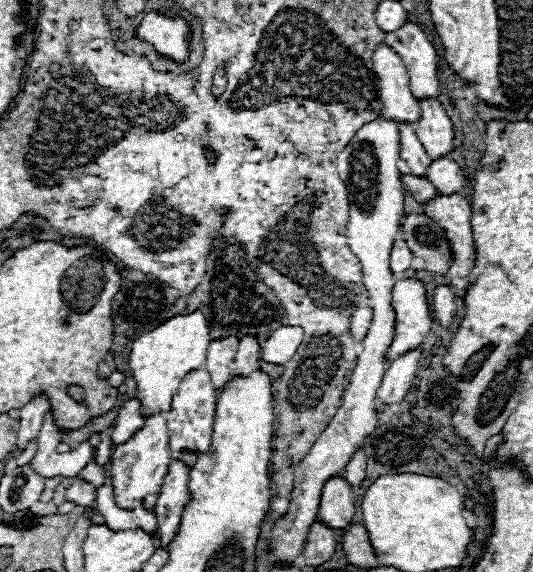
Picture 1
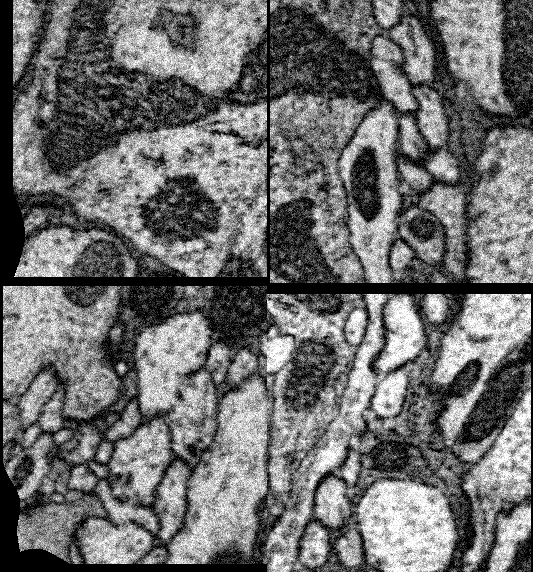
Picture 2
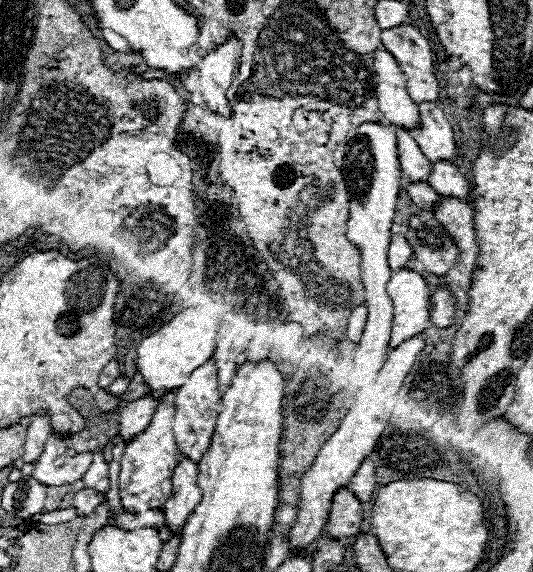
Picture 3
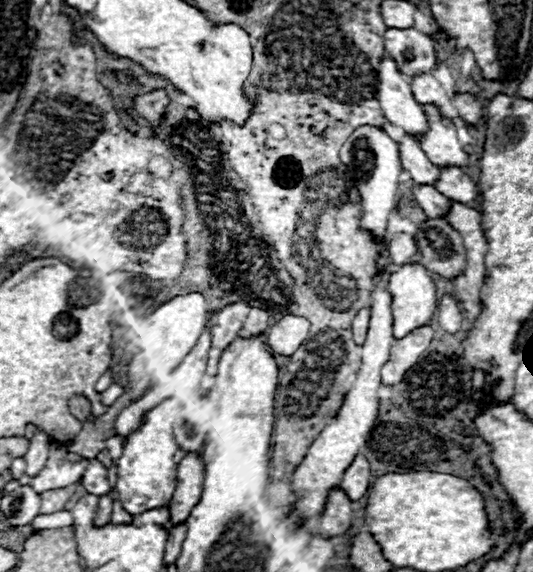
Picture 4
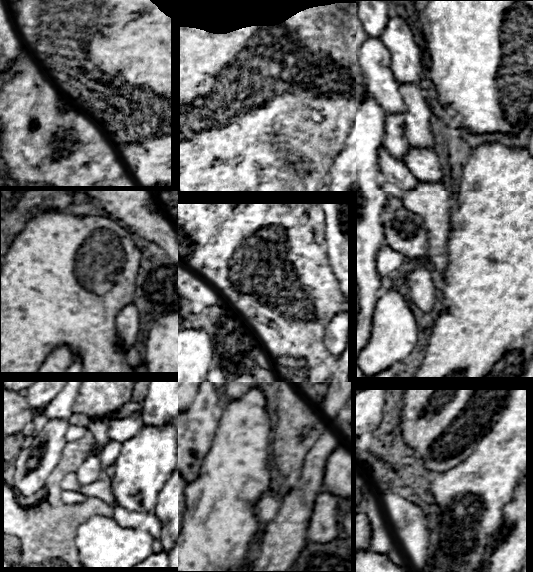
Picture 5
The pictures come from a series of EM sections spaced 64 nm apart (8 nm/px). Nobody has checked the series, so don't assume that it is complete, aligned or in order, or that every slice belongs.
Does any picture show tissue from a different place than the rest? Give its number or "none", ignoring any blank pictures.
none

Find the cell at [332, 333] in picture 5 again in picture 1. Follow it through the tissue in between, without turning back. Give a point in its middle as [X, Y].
[360, 324]

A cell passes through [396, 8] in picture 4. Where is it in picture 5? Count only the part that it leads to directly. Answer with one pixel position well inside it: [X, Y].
[374, 13]

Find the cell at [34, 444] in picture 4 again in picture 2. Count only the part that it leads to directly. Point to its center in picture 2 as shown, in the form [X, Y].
[44, 387]

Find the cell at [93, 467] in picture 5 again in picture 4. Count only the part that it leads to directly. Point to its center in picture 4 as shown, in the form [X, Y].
[124, 562]

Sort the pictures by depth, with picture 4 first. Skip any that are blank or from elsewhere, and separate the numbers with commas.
4, 3, 1, 2, 5

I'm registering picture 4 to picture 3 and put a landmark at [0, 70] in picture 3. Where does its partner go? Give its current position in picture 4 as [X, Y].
[0, 67]

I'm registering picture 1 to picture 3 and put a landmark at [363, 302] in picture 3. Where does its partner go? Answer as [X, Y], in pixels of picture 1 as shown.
[369, 305]

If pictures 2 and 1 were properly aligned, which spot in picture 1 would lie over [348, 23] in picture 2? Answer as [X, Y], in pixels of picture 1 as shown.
[345, 26]

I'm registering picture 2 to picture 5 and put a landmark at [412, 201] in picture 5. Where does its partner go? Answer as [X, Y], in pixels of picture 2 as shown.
[422, 198]

